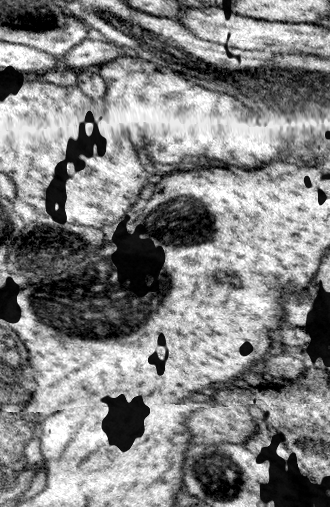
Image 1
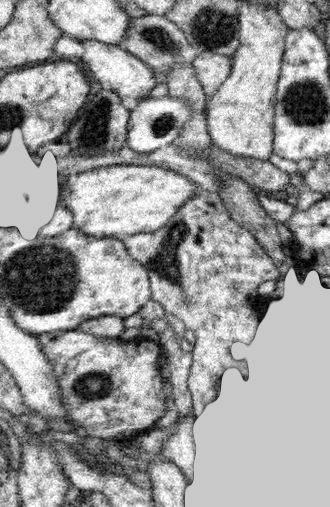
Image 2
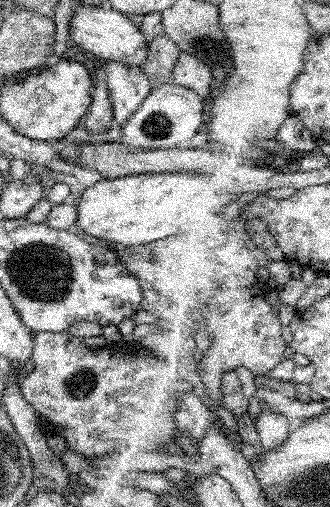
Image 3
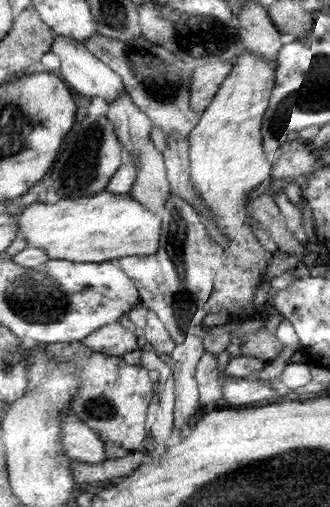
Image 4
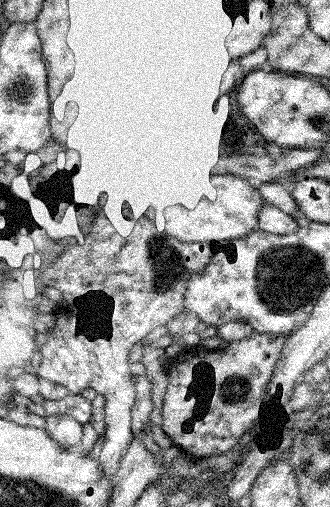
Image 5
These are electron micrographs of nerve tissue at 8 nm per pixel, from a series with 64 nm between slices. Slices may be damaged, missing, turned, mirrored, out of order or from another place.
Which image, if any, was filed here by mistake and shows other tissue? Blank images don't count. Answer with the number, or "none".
1

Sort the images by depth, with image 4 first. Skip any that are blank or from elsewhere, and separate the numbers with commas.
4, 2, 5, 3

